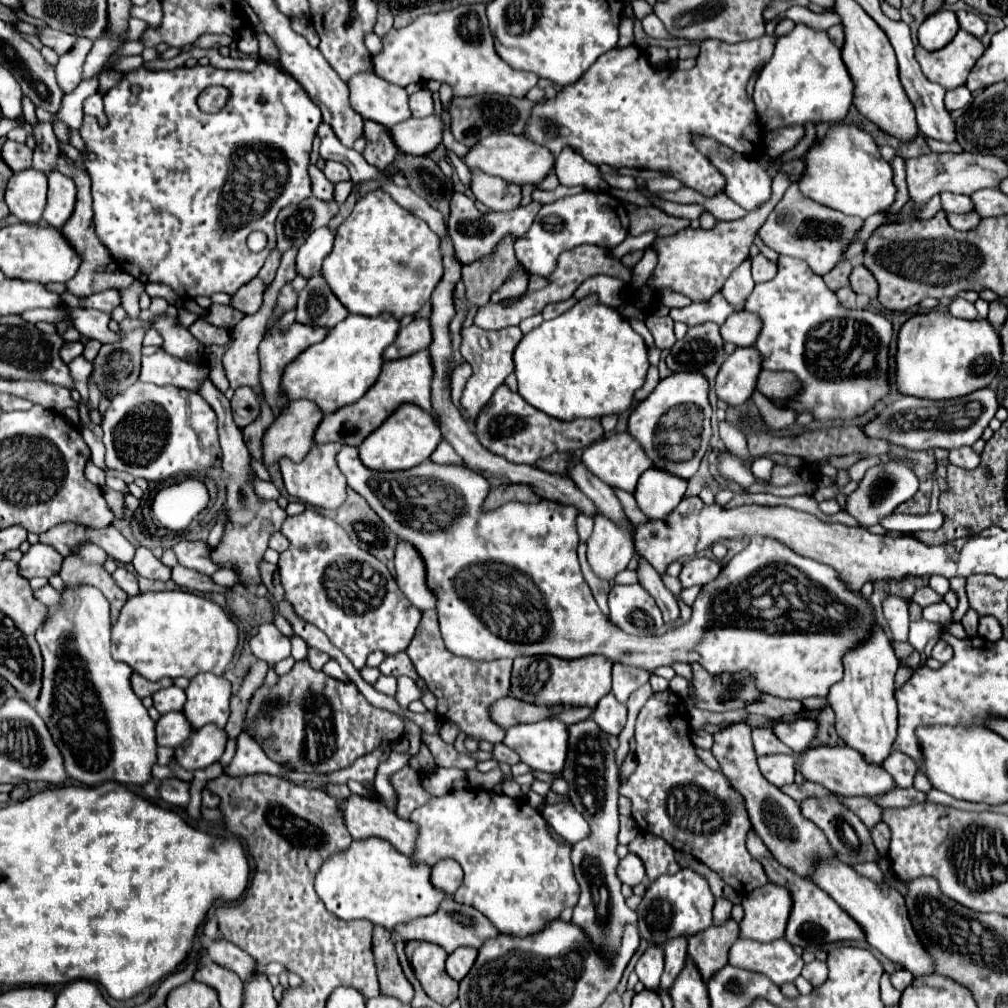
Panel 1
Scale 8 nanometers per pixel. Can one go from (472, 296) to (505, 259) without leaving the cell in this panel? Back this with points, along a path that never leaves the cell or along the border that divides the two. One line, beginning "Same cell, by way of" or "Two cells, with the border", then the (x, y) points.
Same cell, by way of (490, 277)

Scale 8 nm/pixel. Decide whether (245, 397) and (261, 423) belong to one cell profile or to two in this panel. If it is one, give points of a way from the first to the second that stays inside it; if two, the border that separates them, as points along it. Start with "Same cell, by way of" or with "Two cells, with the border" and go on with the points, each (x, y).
Two cells, with the border (243, 429), (248, 424), (250, 424), (250, 422), (253, 422), (260, 413), (260, 399), (255, 389)

